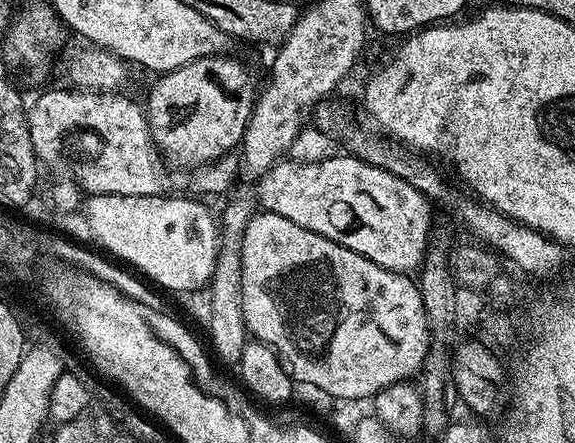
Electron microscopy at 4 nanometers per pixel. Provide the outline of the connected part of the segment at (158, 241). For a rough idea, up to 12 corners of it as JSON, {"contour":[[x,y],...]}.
{"contour":[[185,195],[86,198],[95,244],[180,293],[211,280],[220,226]]}

